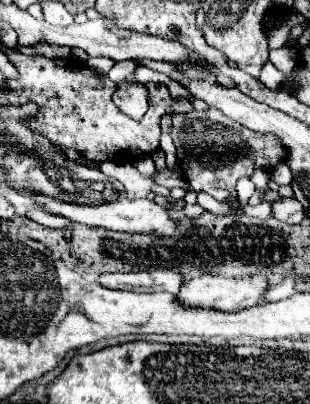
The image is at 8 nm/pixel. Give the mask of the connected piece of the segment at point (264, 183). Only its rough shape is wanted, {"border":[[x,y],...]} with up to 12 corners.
{"border":[[255,170],[251,176],[257,192],[269,190],[270,178],[265,170]]}

